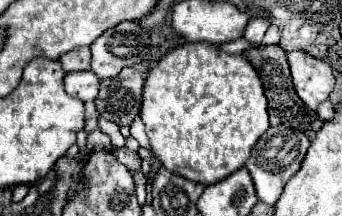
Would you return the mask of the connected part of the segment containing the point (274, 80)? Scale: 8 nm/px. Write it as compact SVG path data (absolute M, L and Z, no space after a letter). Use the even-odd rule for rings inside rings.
M256 46L256 48L250 48L248 52L244 52L244 56L254 64L254 68L258 70L258 74L262 78L266 98L268 98L268 108L270 108L270 124L272 126L284 124L288 128L296 128L296 130L304 132L312 140L316 136L316 132L320 130L320 126L324 124L324 120L318 118L316 112L310 112L304 106L304 102L298 98L298 94L294 92L286 52L280 46Z

